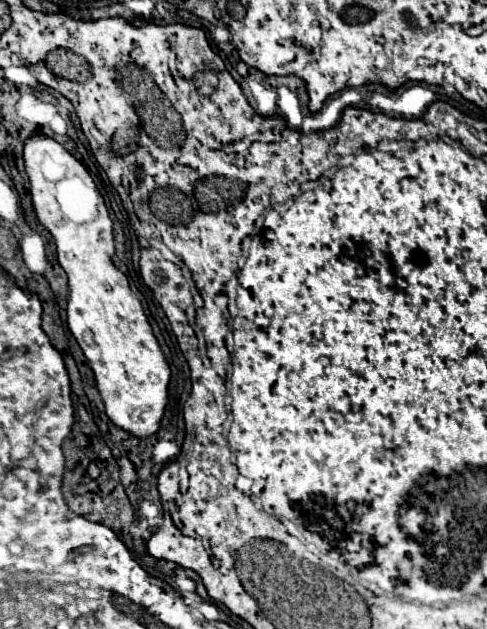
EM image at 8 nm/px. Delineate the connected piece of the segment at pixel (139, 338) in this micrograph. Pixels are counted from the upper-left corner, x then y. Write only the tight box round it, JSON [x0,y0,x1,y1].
[23,136,169,438]

